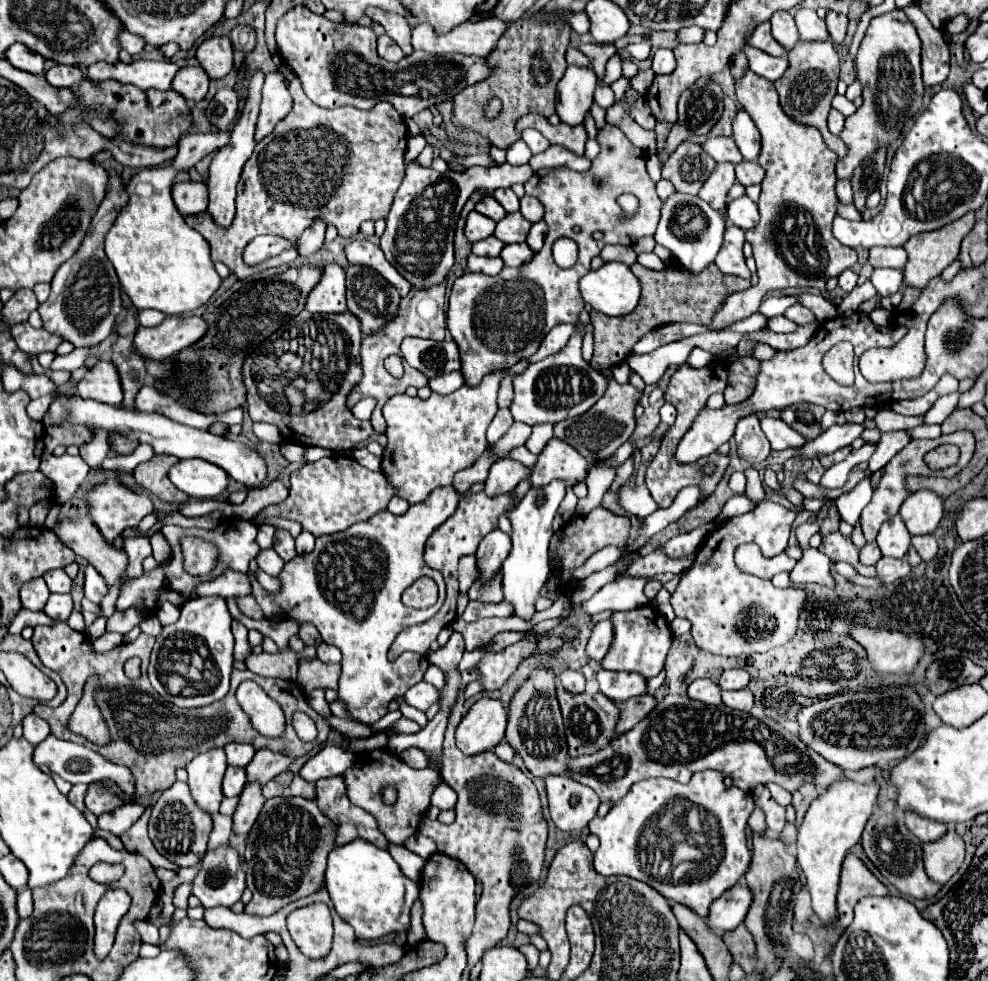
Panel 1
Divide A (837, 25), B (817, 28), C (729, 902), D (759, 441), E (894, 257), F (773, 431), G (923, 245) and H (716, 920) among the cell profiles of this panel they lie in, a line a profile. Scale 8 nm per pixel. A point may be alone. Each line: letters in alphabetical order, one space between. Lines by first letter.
A
B
C H
D
E
F
G

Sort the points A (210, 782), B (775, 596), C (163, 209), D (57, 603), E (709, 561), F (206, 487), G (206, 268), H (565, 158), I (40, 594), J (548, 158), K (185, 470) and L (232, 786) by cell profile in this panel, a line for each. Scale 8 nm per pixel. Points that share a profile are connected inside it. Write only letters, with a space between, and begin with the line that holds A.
A
B E
C G
D
F K
H J
I
L

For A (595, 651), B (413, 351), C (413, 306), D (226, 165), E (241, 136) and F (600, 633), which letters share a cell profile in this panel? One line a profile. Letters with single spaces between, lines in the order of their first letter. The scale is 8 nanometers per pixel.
A F
B
C
D E

